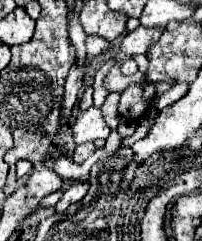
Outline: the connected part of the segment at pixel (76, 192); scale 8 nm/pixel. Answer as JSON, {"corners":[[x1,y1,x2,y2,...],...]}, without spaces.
{"corners":[[78,181,78,183,70,185,70,187,64,191,62,199,56,203,56,211,60,211,60,213,66,211,68,205,80,201,80,199,86,195,86,191,88,191,88,183,84,183,84,181]]}

